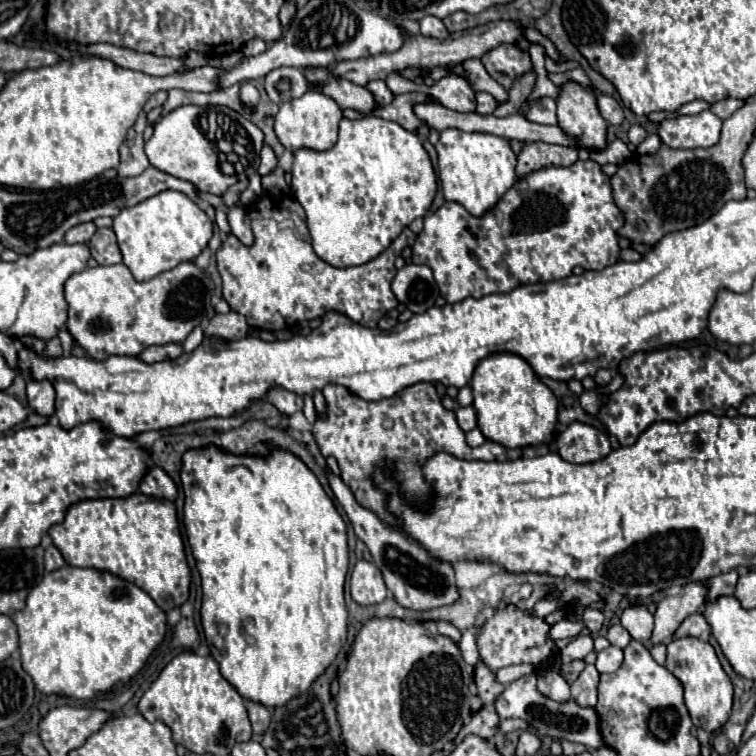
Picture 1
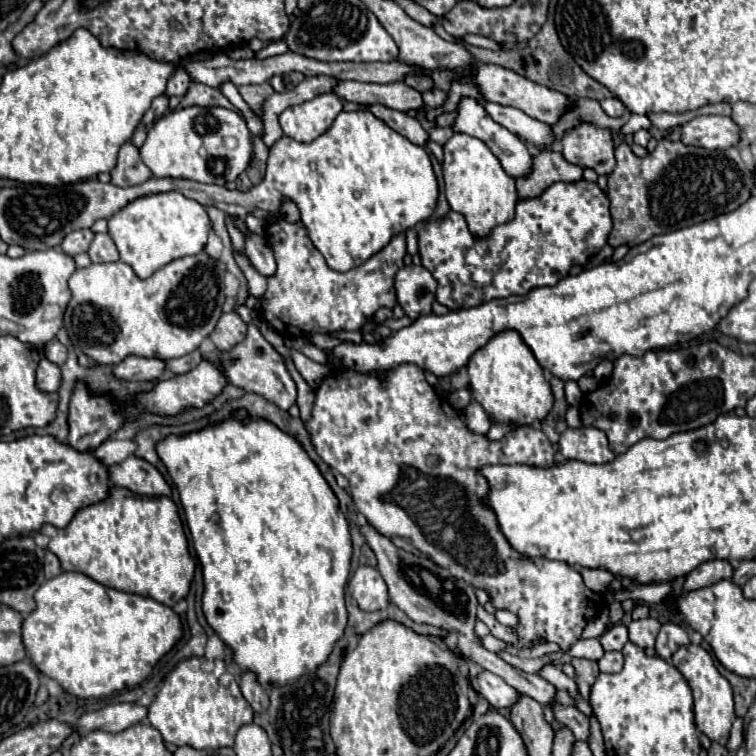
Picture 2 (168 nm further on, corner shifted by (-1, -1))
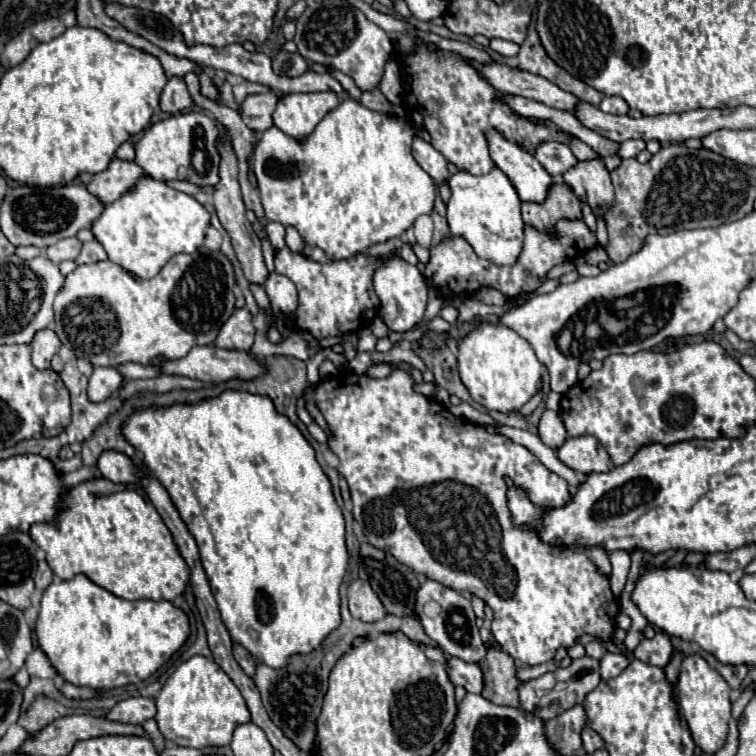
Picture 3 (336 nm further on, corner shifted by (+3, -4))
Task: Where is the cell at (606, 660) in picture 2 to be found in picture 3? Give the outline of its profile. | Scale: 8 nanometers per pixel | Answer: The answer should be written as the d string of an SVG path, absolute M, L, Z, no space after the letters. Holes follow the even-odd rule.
M607 653L601 659L601 677L603 679L611 679L611 677L619 675L627 665L629 665L629 659L627 657L617 655L617 653Z

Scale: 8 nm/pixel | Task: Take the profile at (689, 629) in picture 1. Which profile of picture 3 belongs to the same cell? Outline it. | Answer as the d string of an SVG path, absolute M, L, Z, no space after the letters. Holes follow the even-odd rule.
M659 631L653 639L643 639L633 651L633 655L643 663L665 667L673 657L673 645L671 645L669 635Z

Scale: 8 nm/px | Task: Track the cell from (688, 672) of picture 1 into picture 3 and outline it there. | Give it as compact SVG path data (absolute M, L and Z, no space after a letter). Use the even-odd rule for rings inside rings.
M685 655L681 661L681 673L677 679L677 701L679 711L685 717L693 741L705 751L715 753L725 745L729 733L729 719L731 719L731 689L723 683L723 677L709 667L709 663L699 655Z

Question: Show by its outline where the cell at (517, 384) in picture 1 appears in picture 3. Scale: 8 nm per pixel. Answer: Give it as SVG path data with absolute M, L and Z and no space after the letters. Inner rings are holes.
M481 323L473 333L459 341L459 375L473 401L485 409L511 413L519 411L541 387L541 369L531 345L513 329L493 323Z

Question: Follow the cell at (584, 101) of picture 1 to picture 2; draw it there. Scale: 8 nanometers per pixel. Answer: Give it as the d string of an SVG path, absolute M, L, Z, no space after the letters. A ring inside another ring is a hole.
M581 124L577 130L565 134L563 158L581 168L593 168L597 174L611 174L615 168L613 140L609 130Z

